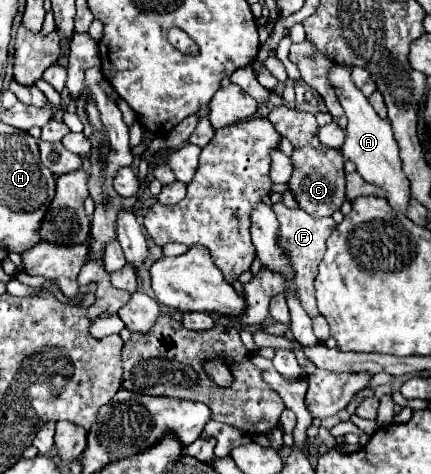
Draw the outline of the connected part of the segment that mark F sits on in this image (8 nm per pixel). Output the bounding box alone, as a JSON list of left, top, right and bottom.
[272,203,336,317]

